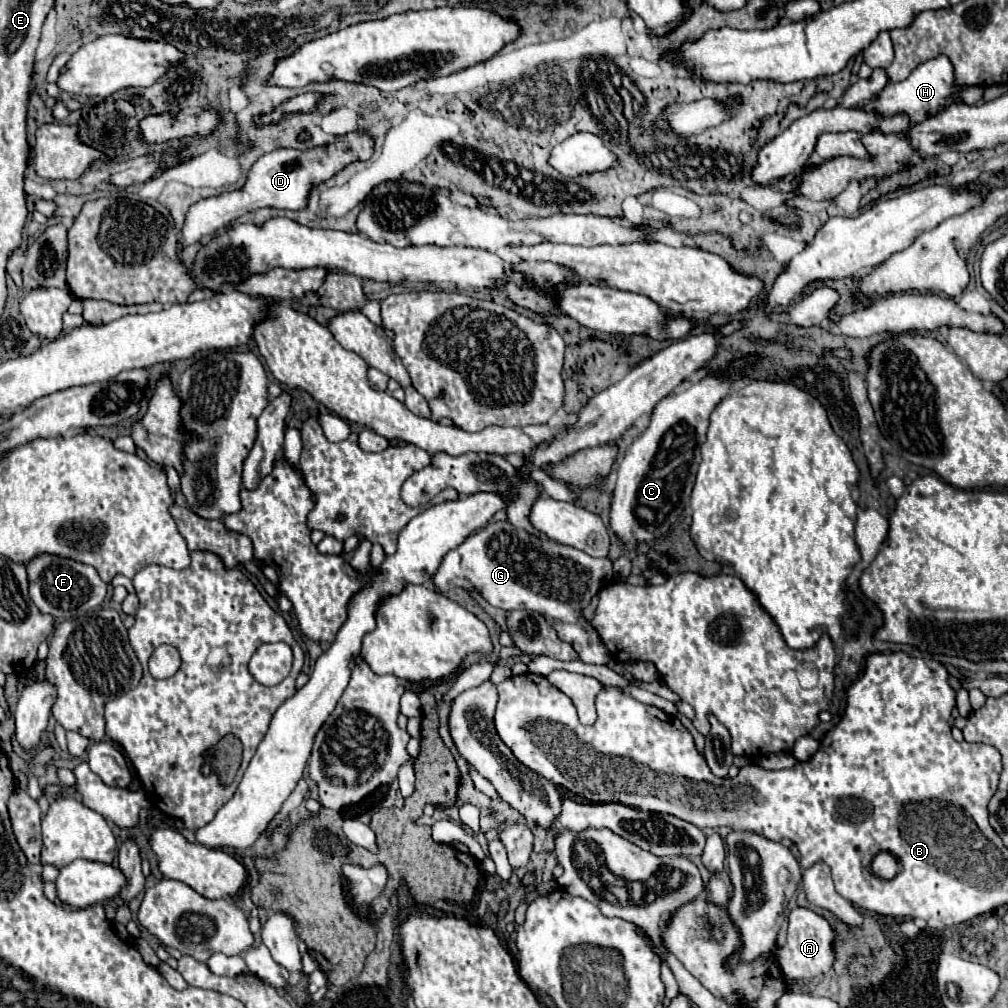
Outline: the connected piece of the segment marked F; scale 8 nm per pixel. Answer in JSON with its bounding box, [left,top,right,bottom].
[28,554,106,620]

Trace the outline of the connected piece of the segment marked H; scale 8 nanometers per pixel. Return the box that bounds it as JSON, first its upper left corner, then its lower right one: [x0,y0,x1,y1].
[858,54,970,126]

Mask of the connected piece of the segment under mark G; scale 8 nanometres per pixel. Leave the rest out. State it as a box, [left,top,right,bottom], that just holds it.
[434,520,612,664]

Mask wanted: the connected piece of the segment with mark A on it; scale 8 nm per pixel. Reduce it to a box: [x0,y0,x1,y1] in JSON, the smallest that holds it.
[776,906,836,980]

